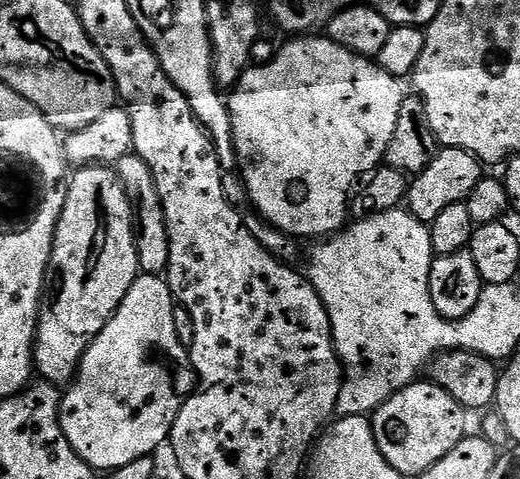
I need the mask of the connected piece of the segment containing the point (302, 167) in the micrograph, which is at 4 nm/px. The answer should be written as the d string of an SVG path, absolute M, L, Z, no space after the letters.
M293 37L289 44L274 57L270 63L261 63L246 67L241 75L241 80L237 86L232 88L227 104L230 115L230 127L233 130L233 145L237 155L237 164L241 179L245 182L245 191L249 194L249 199L253 202L253 207L274 227L277 231L282 231L285 235L294 235L297 239L320 240L322 237L337 234L346 226L347 218L351 211L351 194L349 190L353 187L353 182L360 175L368 176L382 166L387 145L391 145L391 137L395 133L395 121L399 121L399 109L403 101L407 98L406 92L401 92L402 80L396 79L391 73L387 73L374 60L365 59L361 55L351 53L343 49L343 45L335 45L327 37L313 39L317 37Z

